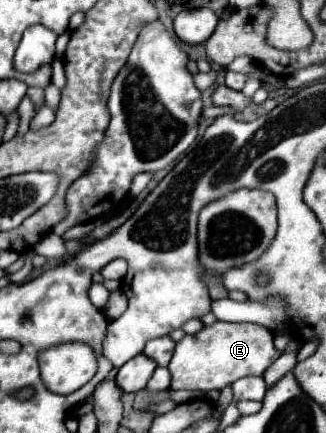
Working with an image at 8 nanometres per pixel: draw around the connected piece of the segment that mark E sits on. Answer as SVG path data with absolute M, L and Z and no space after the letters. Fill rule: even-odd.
M215 321L209 327L203 327L197 335L185 335L173 351L173 357L167 365L171 373L171 389L187 391L211 391L223 389L233 381L247 375L263 375L265 369L281 355L273 345L273 333L255 323L225 323Z

